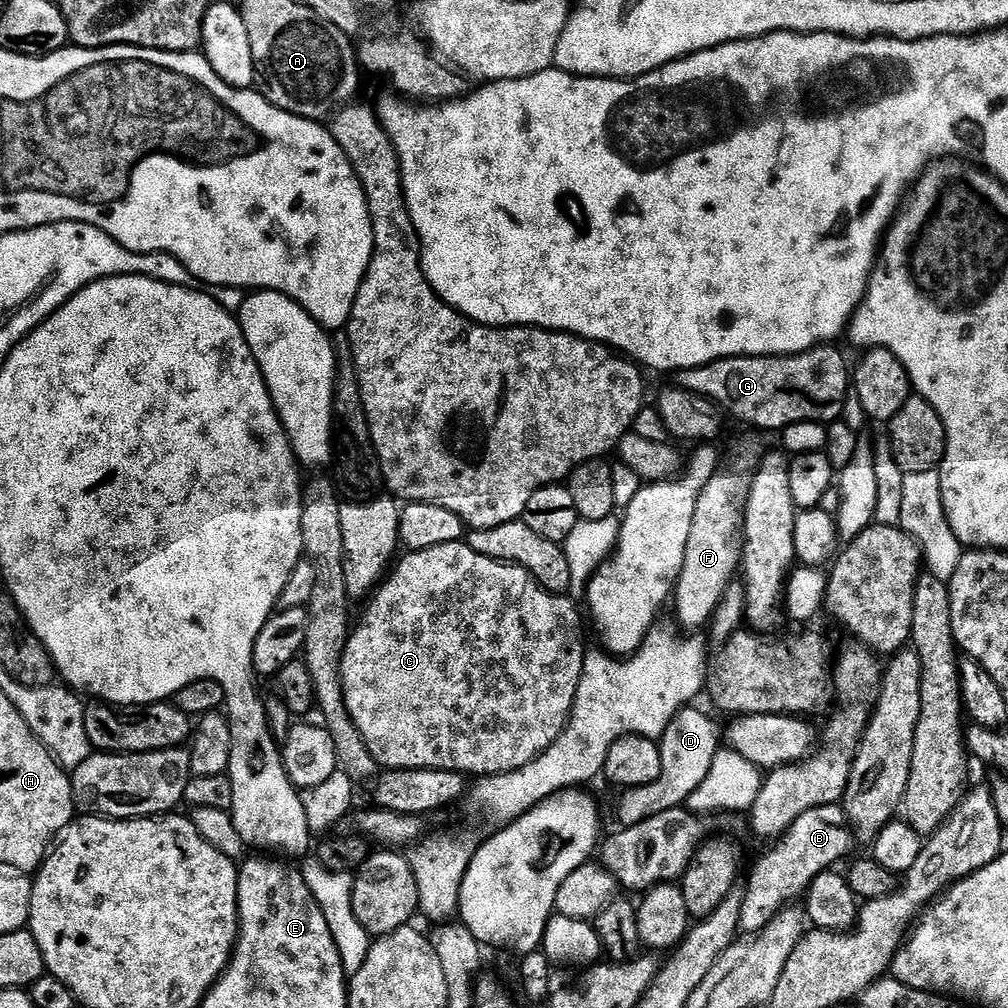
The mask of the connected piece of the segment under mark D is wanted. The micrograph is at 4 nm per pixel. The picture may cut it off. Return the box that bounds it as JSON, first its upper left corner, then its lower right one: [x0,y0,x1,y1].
[618,706,720,827]

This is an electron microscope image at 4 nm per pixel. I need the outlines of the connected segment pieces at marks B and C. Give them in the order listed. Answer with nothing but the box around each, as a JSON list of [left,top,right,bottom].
[[740,804,854,932],[340,542,586,778]]

